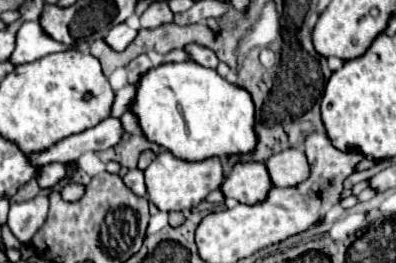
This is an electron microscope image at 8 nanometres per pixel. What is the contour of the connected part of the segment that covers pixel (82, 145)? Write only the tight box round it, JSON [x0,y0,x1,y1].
[28,118,122,168]

